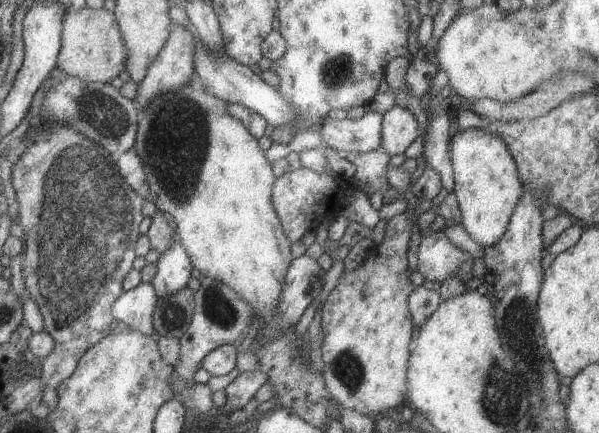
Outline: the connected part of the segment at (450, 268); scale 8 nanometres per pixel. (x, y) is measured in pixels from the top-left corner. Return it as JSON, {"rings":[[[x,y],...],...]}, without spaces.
{"rings":[[[435,229],[427,238],[421,238],[417,257],[417,270],[425,280],[441,283],[447,276],[457,274],[464,285],[474,276],[471,255],[449,242],[443,233]]]}

